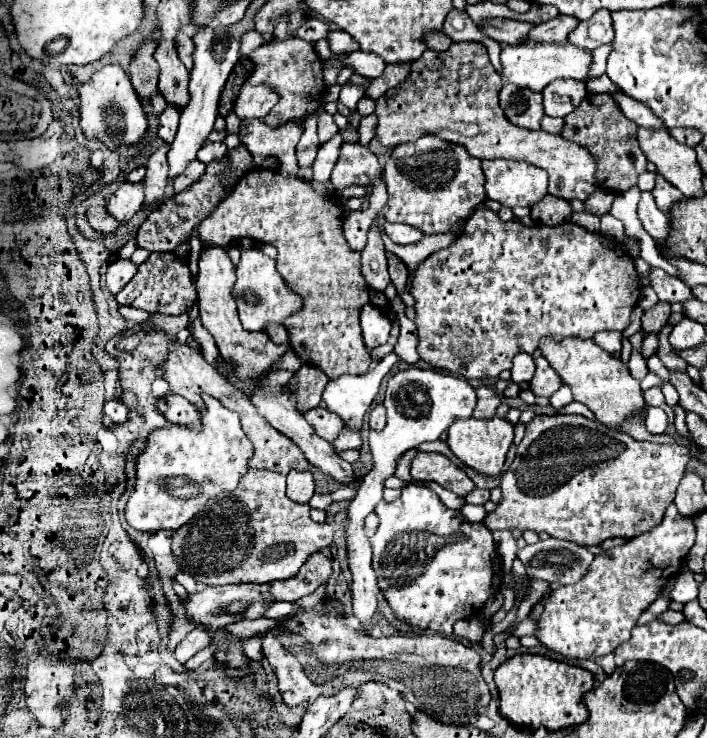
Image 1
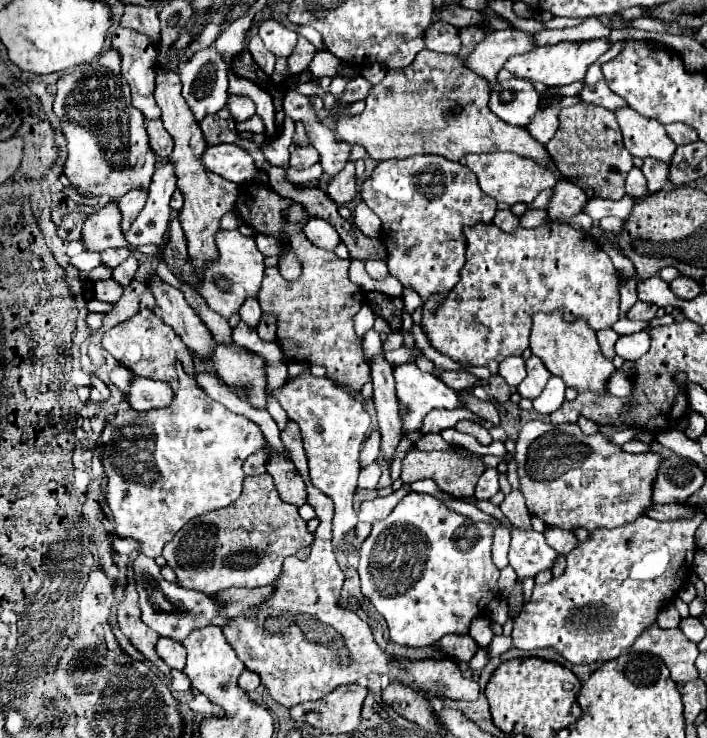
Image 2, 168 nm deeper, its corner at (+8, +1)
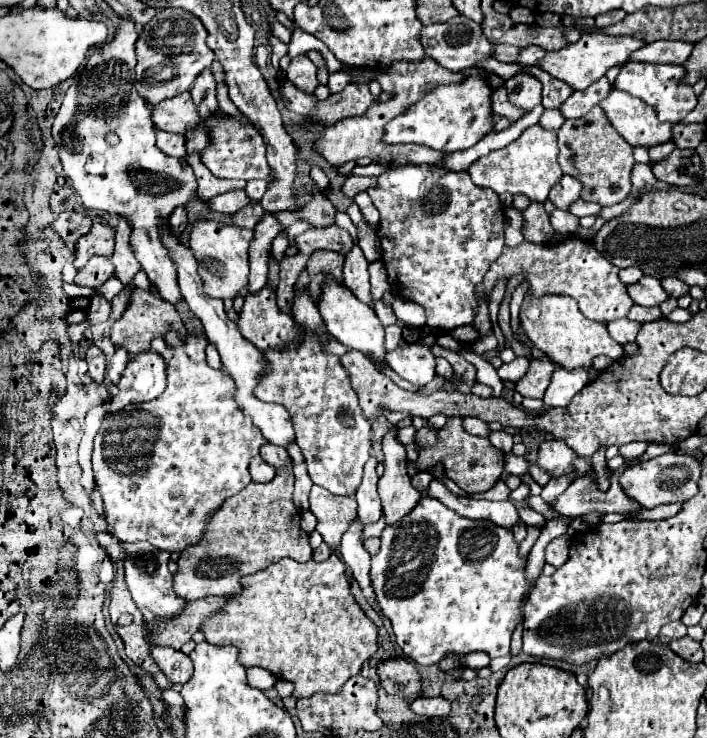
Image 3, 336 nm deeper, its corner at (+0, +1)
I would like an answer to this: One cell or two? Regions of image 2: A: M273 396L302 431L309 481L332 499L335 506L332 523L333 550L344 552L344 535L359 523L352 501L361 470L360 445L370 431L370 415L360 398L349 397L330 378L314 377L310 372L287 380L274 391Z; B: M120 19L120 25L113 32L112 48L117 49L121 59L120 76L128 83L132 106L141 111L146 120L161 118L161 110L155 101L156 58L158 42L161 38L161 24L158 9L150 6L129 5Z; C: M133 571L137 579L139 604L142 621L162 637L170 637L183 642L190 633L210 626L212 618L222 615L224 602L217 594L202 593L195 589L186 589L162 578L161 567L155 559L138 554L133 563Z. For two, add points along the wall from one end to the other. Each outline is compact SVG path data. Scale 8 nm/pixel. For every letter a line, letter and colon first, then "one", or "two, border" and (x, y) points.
A: one
B: two, border (121, 26), (138, 30), (156, 45)
C: one

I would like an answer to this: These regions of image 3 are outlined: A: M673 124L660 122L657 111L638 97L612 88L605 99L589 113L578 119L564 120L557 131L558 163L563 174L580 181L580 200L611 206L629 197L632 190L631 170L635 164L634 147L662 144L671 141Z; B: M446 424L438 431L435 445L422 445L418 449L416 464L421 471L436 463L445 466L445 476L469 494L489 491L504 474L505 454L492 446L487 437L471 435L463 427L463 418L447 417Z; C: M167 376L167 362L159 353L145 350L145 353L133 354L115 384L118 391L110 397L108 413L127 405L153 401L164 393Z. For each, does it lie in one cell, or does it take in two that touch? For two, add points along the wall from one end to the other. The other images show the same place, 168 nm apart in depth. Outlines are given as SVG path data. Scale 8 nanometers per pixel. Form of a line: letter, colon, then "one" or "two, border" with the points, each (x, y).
A: two, border (599, 105), (611, 126), (632, 147)
B: one
C: one

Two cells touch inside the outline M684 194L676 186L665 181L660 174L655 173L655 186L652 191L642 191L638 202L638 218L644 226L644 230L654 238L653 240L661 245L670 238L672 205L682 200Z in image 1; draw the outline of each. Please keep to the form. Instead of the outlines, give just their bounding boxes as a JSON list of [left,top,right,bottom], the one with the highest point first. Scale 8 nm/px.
[[652,173,684,215],[637,191,671,245]]

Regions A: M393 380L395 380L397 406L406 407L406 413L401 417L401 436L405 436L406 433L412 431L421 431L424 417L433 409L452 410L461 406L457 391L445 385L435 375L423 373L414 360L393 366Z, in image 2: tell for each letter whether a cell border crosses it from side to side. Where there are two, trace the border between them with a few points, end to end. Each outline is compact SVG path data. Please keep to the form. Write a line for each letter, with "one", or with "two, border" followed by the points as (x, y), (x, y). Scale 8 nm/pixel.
A: one

